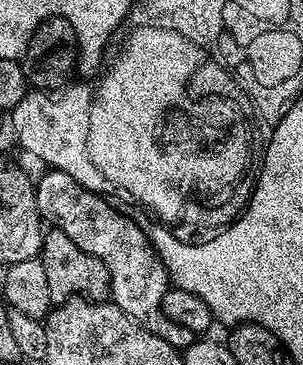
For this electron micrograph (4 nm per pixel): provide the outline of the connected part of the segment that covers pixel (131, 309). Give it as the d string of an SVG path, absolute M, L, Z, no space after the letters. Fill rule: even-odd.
M49 168L44 172L48 173L42 174L40 181L38 177L34 185L36 206L41 218L49 226L70 235L70 239L74 239L82 251L94 254L102 259L104 265L111 267L111 304L117 305L122 312L130 315L130 319L146 327L146 331L158 335L158 339L166 339L166 343L175 349L187 349L198 335L194 331L186 331L186 327L174 323L174 319L168 319L166 311L162 309L162 297L170 287L170 278L160 264L160 257L150 243L148 234L138 227L127 212L119 213L107 196L90 192L66 175L66 171Z

